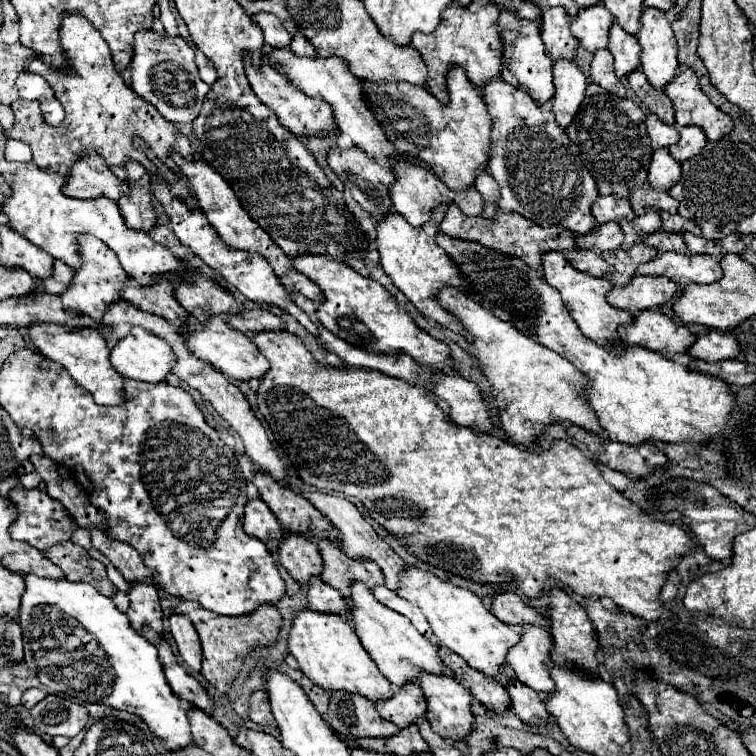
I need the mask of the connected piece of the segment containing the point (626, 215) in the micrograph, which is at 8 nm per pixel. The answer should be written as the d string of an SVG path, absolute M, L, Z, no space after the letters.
M598 195L590 207L594 219L598 223L606 221L620 221L620 219L634 219L634 211L624 197L612 197L612 195Z

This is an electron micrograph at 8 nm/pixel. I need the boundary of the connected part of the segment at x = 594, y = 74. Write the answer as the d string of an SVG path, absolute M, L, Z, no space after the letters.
M598 49L598 53L594 53L594 59L590 63L590 79L594 83L602 85L604 89L608 89L610 93L614 93L618 97L624 97L626 89L620 83L620 79L616 77L612 63L614 63L612 53L608 49Z

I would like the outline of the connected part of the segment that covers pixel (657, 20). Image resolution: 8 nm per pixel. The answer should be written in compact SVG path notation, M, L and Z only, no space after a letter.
M654 7L642 11L642 27L636 39L642 47L642 71L652 87L662 89L678 73L678 45L666 13Z

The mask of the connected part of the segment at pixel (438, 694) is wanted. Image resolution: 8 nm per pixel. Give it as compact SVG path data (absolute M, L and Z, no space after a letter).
M424 673L418 683L426 695L426 719L428 719L430 727L450 741L464 739L470 733L472 721L474 721L472 711L470 711L472 695L468 693L468 689L464 689L454 679L454 675L444 675L444 673Z

